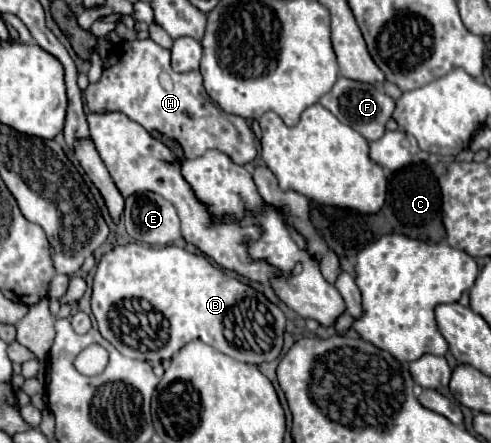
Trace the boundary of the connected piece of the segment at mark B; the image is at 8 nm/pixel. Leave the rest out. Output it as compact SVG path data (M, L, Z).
M131 243L116 246L103 254L93 280L91 310L97 318L103 338L107 338L123 356L145 362L151 362L151 358L171 360L185 344L195 338L201 338L205 344L217 348L219 352L247 364L273 362L283 348L285 316L275 304L271 304L249 284L227 276L205 256L191 254L179 246L151 248Z

